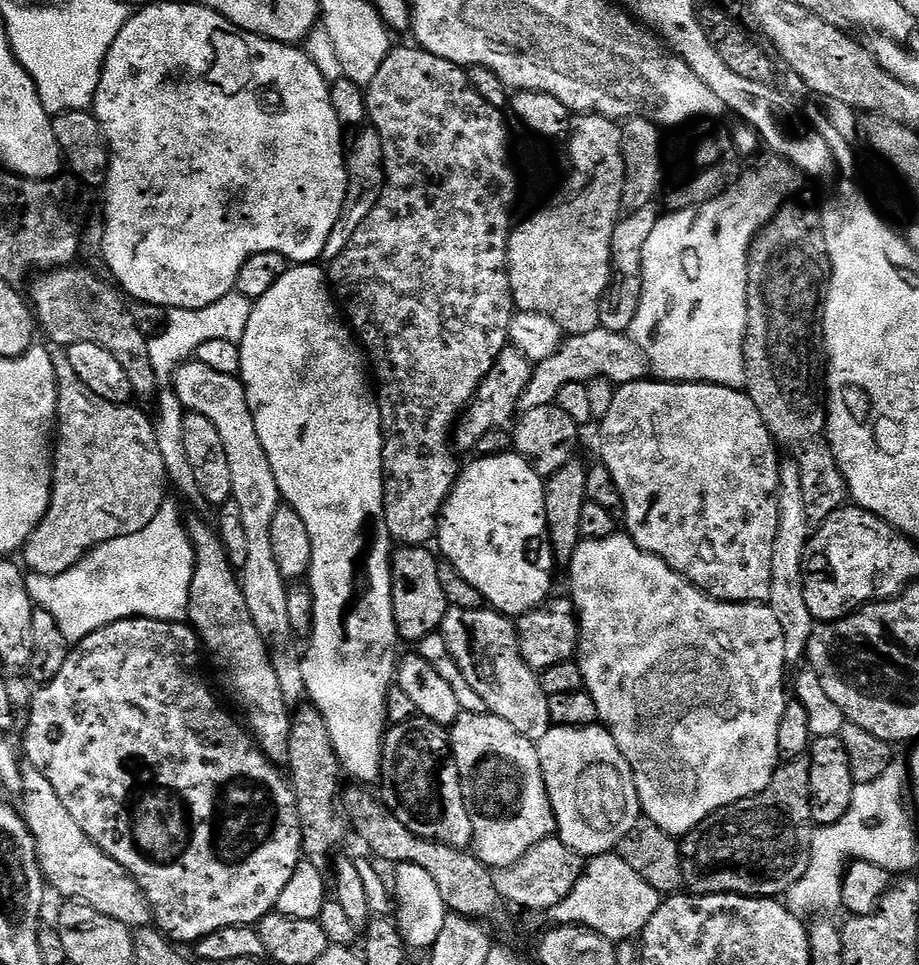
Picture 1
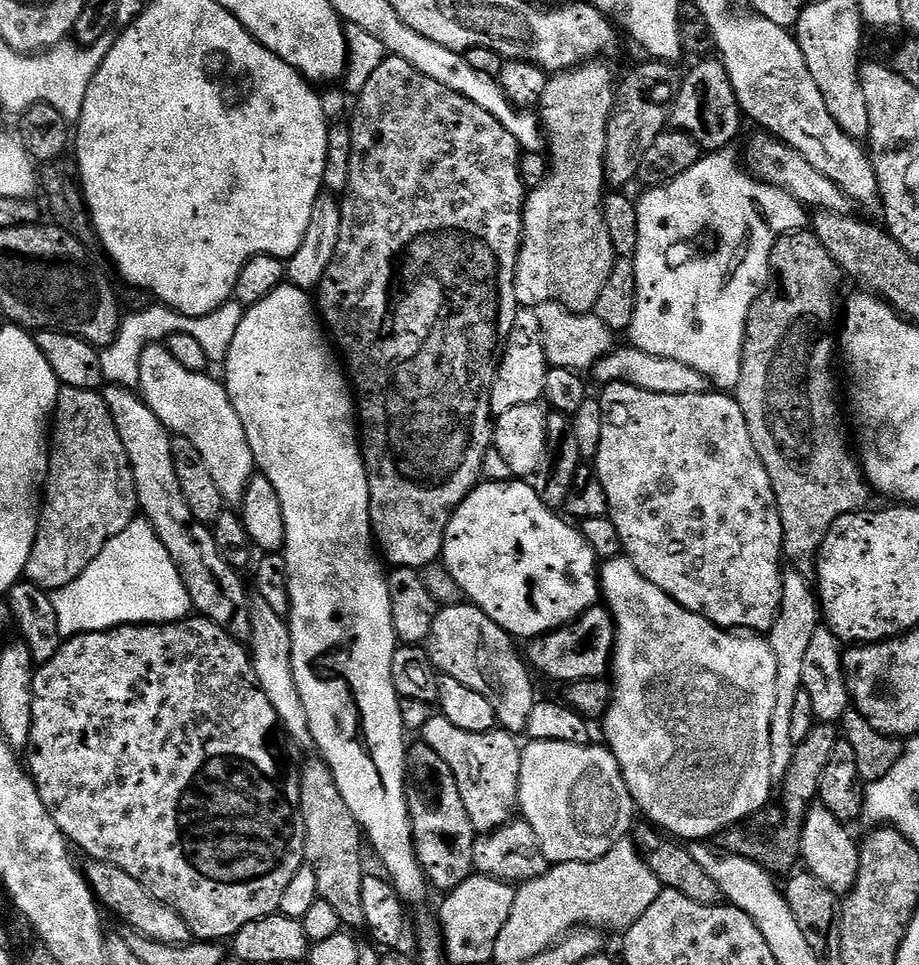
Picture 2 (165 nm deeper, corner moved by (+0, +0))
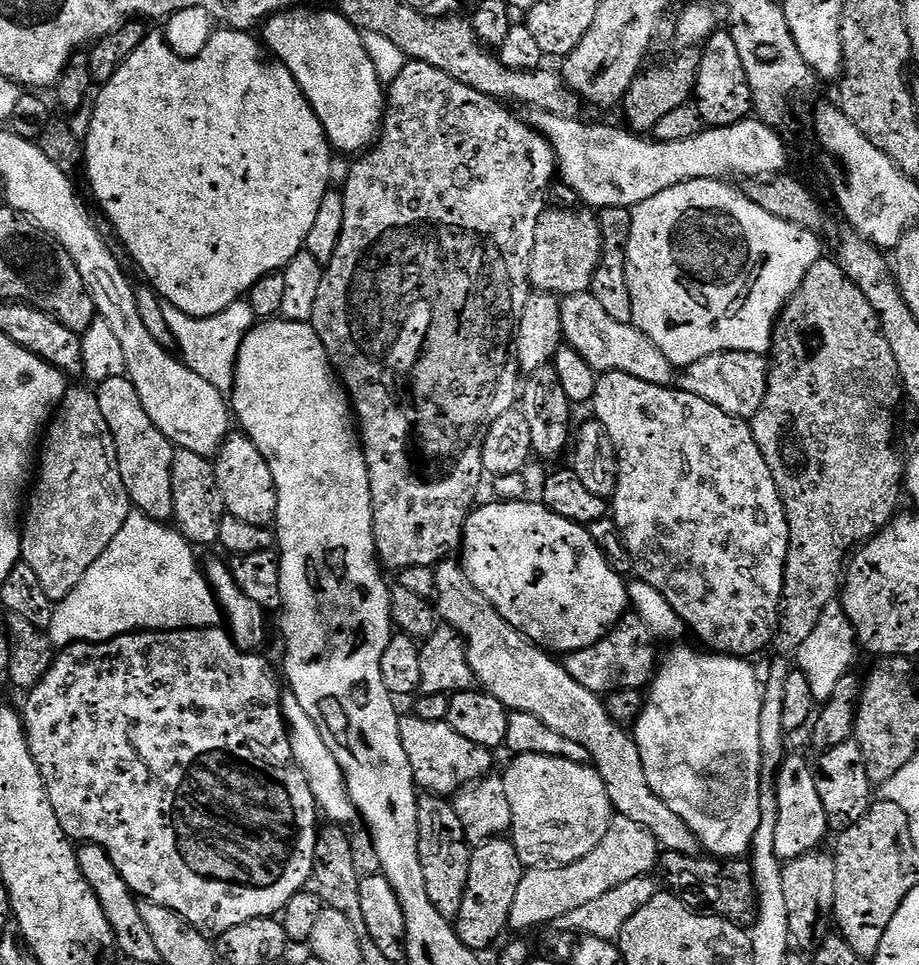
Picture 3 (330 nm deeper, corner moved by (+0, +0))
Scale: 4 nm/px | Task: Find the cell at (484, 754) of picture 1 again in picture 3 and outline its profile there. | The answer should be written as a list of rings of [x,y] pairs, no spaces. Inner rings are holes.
[[[414,714],[405,715],[400,721],[400,737],[402,750],[406,750],[406,758],[410,758],[414,770],[417,789],[425,793],[448,798],[461,786],[473,784],[493,771],[493,753],[478,746],[478,742],[462,738],[462,734],[451,728],[447,720],[426,722]]]

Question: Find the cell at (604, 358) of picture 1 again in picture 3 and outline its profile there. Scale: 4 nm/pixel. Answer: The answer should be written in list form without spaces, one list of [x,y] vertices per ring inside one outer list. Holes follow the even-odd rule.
[[[719,352],[698,358],[698,362],[683,369],[678,376],[678,387],[682,392],[698,394],[698,398],[714,402],[714,406],[718,406],[718,410],[726,410],[726,414],[737,416],[739,420],[751,421],[758,410],[762,410],[762,402],[766,402],[769,367],[769,361],[758,354]]]

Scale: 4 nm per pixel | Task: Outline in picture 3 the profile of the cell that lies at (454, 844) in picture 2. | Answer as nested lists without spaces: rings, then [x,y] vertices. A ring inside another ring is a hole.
[[[435,794],[421,795],[418,800],[418,834],[418,854],[422,858],[422,874],[426,878],[430,902],[434,902],[438,914],[454,918],[460,912],[466,894],[472,848],[452,803]]]

